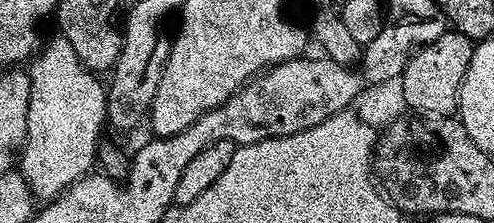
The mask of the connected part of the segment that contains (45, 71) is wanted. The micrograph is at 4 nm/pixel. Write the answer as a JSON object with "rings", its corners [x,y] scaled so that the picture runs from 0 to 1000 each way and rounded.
{"rings":[[[113,161],[61,265],[59,502],[55,605],[34,726],[36,776],[55,812],[73,892],[119,883],[158,798],[186,776],[194,740],[194,673],[204,632],[200,596],[217,543],[217,413],[211,372],[156,269],[148,197]]]}

